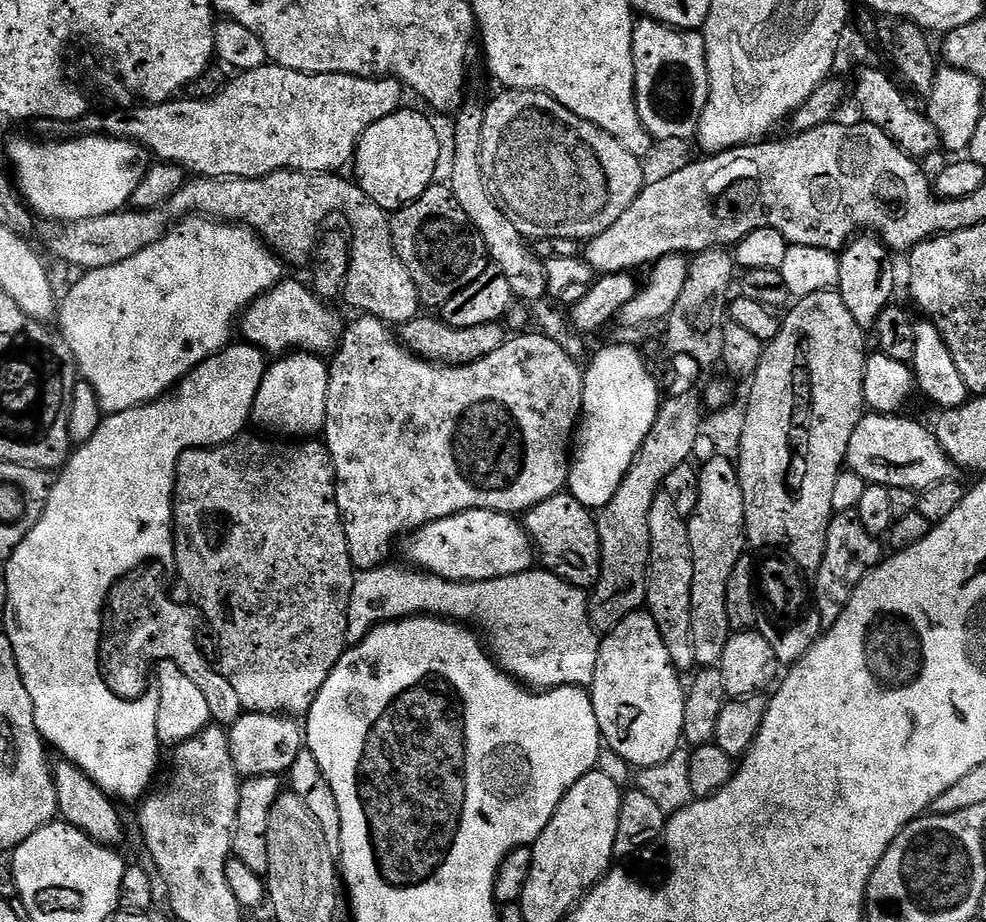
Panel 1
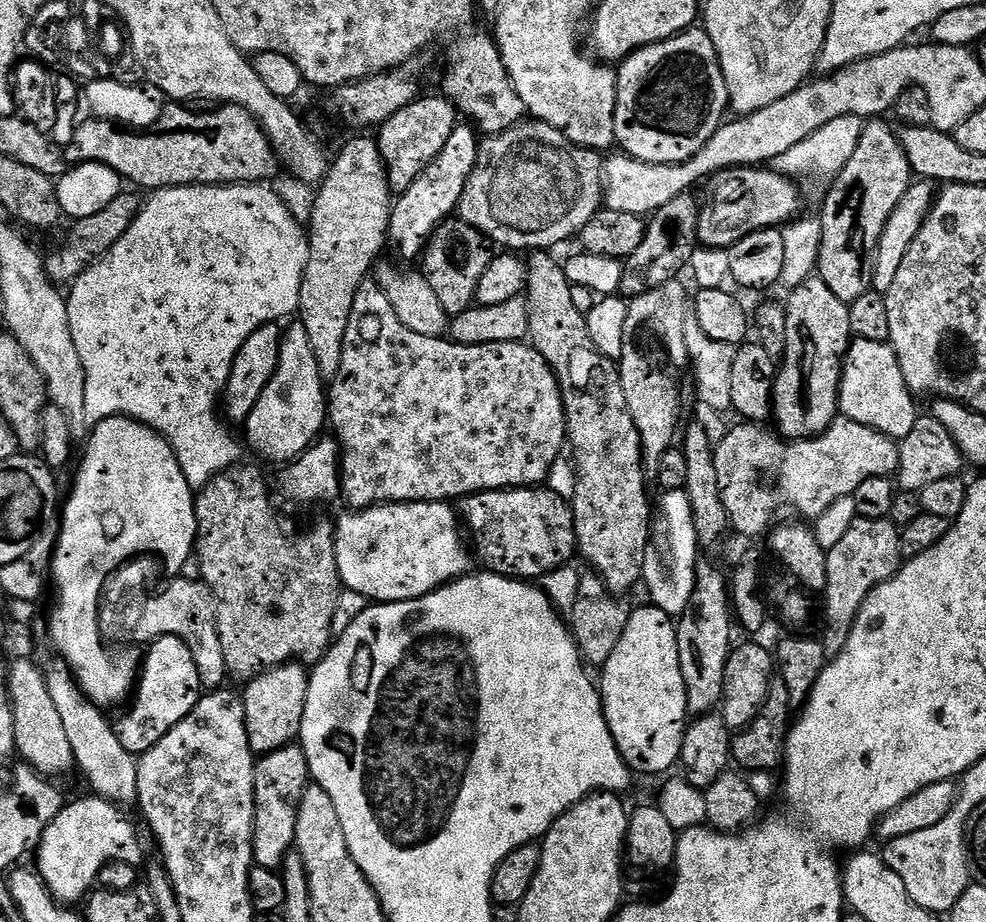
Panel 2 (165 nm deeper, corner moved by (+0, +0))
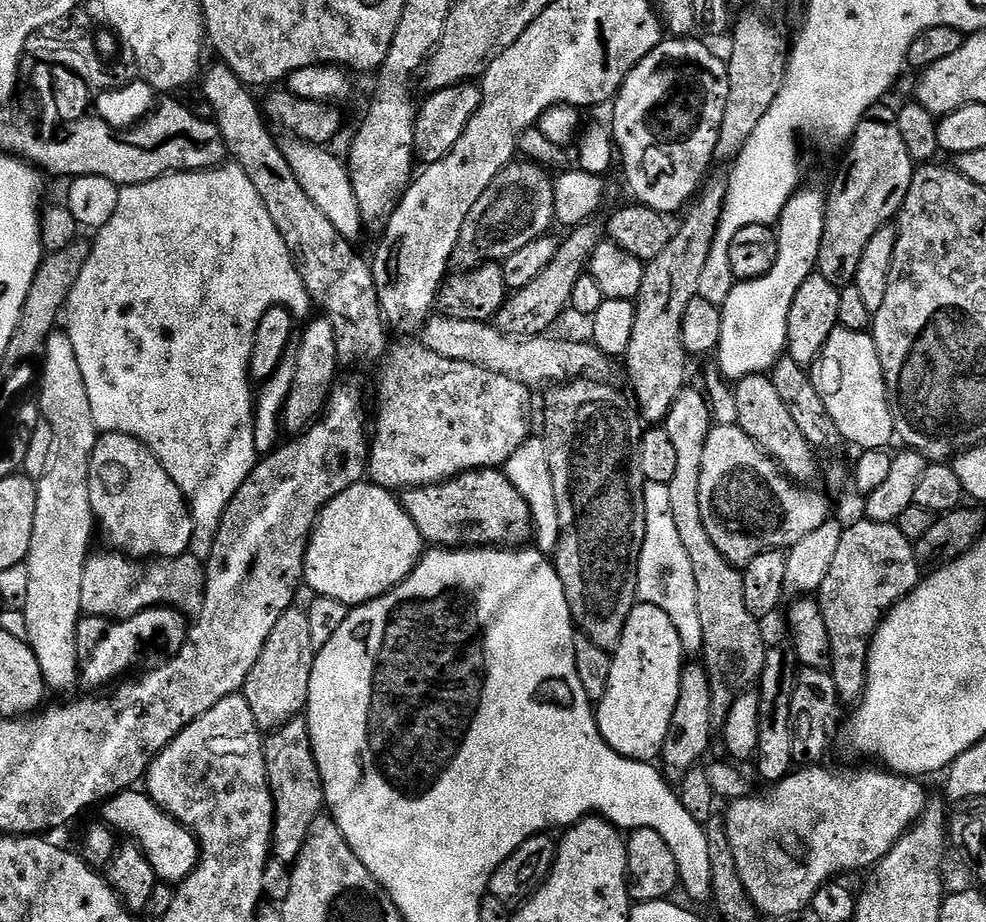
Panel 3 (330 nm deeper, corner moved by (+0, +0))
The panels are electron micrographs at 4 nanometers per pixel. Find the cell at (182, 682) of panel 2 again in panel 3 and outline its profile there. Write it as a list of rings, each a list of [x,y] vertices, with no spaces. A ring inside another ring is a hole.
[[[147,608],[125,620],[108,620],[104,616],[81,615],[76,631],[80,684],[88,687],[85,688],[88,690],[104,690],[115,685],[117,681],[131,673],[128,671],[139,662],[140,655],[151,644],[161,640],[162,643],[169,644],[172,650],[180,649],[186,642],[189,627],[189,617],[177,608]]]

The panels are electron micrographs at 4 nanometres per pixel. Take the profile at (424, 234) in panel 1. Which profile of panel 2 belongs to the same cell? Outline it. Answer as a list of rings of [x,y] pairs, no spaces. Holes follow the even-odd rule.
[[[449,218],[432,231],[422,253],[422,261],[424,260],[422,275],[426,278],[426,282],[430,282],[434,295],[438,297],[438,302],[442,302],[449,317],[473,307],[478,282],[482,282],[482,274],[486,274],[493,255],[489,241],[465,220]]]

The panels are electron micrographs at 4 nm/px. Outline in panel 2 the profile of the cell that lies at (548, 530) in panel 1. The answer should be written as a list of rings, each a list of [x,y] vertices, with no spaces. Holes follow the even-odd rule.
[[[547,486],[499,488],[489,492],[475,492],[473,496],[465,496],[459,501],[458,515],[463,527],[467,531],[468,528],[472,531],[470,544],[474,549],[475,559],[480,564],[479,567],[485,572],[493,572],[495,576],[511,576],[525,582],[536,582],[546,574],[565,567],[571,561],[568,559],[572,555],[575,557],[578,552],[571,503],[554,494]]]

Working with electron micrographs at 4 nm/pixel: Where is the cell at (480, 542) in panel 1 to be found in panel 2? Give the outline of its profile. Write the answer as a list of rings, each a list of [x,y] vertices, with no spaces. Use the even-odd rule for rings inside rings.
[[[423,500],[417,504],[376,504],[373,508],[348,510],[345,513],[334,524],[340,583],[347,591],[357,592],[364,597],[365,601],[375,602],[380,606],[394,606],[398,602],[420,600],[426,594],[451,584],[453,580],[469,575],[471,568],[468,567],[474,564],[466,547],[465,537],[464,540],[460,537],[462,521],[451,503]]]

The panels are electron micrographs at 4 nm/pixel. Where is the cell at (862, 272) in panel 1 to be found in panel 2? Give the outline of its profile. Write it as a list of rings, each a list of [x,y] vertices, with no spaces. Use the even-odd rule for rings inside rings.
[[[881,118],[867,121],[862,130],[862,138],[858,138],[858,146],[854,146],[854,154],[850,162],[831,181],[832,189],[824,200],[824,209],[820,212],[818,227],[822,230],[820,243],[820,263],[818,276],[830,286],[830,291],[844,304],[853,304],[862,294],[873,291],[872,279],[876,269],[876,251],[878,242],[882,238],[882,230],[886,230],[886,222],[890,214],[894,214],[894,206],[902,202],[902,194],[914,182],[912,167],[906,158],[906,150],[902,150],[897,129],[891,128]]]

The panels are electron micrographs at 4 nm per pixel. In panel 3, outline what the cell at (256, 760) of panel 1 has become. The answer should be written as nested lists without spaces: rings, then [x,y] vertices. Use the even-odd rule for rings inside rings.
[[[299,606],[288,608],[286,614],[278,618],[274,630],[270,630],[270,638],[266,638],[266,646],[262,646],[262,654],[258,654],[258,662],[254,662],[254,670],[250,670],[242,689],[250,711],[254,713],[254,722],[265,733],[286,726],[286,722],[307,709],[310,674],[317,651],[314,642],[310,642],[307,611]]]

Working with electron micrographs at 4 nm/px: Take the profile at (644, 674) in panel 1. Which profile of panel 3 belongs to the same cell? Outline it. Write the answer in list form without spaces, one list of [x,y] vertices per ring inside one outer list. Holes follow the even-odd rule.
[[[637,603],[611,657],[606,694],[595,705],[602,738],[626,758],[655,761],[664,751],[666,734],[678,706],[680,674],[686,663],[678,630],[658,606]]]

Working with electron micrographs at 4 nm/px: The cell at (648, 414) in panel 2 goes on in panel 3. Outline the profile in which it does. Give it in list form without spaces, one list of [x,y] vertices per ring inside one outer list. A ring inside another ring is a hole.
[[[709,179],[703,185],[698,197],[691,203],[688,217],[679,221],[676,233],[672,235],[670,246],[658,254],[658,258],[647,261],[644,266],[642,290],[636,295],[634,301],[636,317],[634,318],[634,332],[630,337],[630,344],[626,353],[628,360],[628,378],[632,382],[631,395],[634,397],[635,407],[641,417],[649,425],[660,426],[668,419],[670,408],[678,398],[678,394],[689,383],[688,363],[690,357],[682,342],[682,318],[686,315],[686,306],[695,296],[700,295],[698,282],[702,282],[702,270],[706,266],[706,258],[710,258],[712,243],[716,237],[718,224],[722,218],[722,210],[726,202],[727,179]]]

